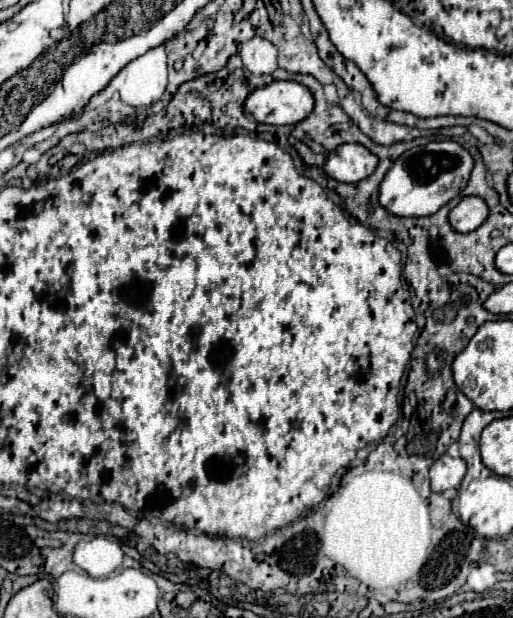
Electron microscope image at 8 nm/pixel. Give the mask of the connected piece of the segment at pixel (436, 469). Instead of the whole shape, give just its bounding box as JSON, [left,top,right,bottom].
[431,453,467,493]

